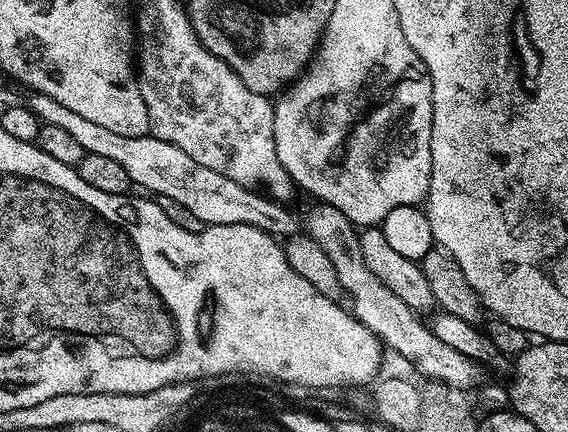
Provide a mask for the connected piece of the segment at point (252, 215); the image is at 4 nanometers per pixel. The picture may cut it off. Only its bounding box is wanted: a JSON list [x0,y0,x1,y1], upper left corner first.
[27,92,301,239]

